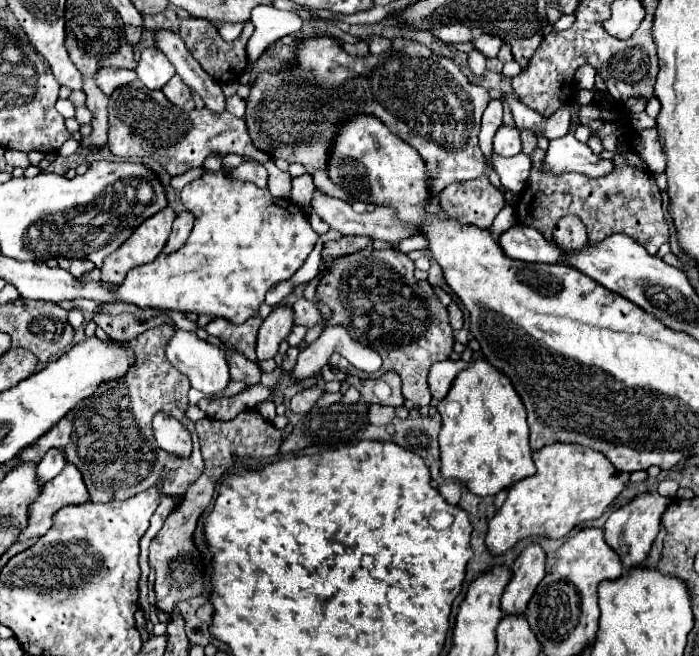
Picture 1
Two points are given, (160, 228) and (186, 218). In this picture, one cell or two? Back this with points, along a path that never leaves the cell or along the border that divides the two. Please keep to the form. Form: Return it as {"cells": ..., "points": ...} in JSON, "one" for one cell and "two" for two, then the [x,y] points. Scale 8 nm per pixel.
{"cells":"two","points":[[163,252],[164,247],[166,247],[166,243],[170,238],[174,219],[177,216]]}

